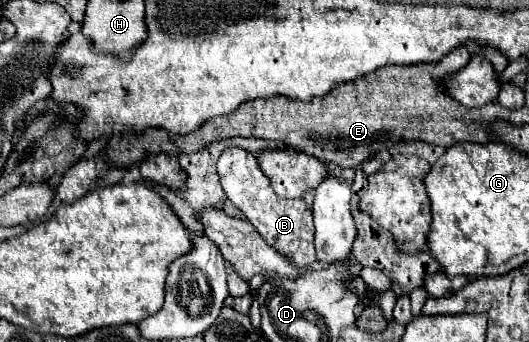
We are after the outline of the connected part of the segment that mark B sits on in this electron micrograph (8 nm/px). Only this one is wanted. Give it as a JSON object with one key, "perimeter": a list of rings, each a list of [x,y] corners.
{"perimeter":[[[227,148],[217,164],[223,190],[235,208],[257,228],[257,232],[279,252],[287,254],[295,266],[311,266],[315,262],[313,248],[313,216],[303,198],[279,198],[261,172],[253,154],[241,148]]]}

